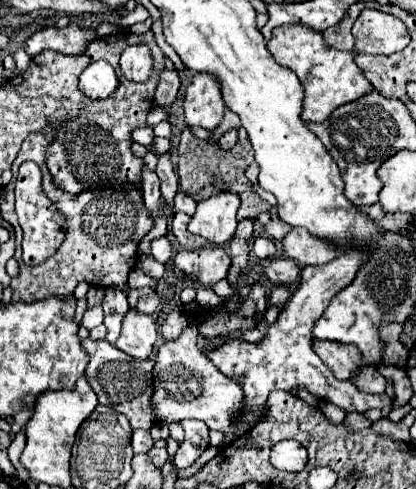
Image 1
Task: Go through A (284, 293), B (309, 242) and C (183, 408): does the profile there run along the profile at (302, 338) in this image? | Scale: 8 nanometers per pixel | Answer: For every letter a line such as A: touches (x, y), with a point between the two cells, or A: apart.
A: touches (288, 298)
B: touches (321, 263)
C: touches (232, 379)

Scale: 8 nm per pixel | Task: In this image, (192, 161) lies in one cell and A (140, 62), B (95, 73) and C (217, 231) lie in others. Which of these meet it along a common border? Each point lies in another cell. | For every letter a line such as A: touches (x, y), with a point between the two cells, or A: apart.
A: apart
B: apart
C: touches (224, 191)

